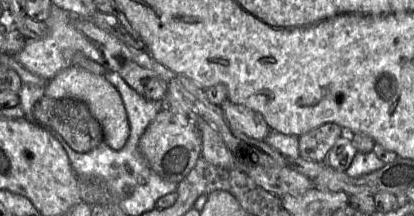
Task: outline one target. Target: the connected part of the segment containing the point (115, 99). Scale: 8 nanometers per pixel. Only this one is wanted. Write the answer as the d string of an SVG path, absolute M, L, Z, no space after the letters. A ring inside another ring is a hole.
M71 66L46 83L45 95L54 98L71 98L84 102L91 115L100 123L103 142L113 150L121 150L128 141L130 126L127 112L118 90L106 80L104 75L91 73L83 68Z

